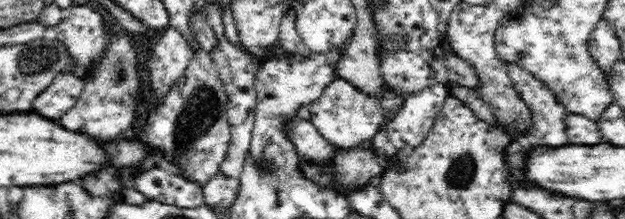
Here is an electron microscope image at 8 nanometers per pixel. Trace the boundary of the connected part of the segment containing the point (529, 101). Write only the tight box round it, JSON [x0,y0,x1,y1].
[506,62,567,147]

